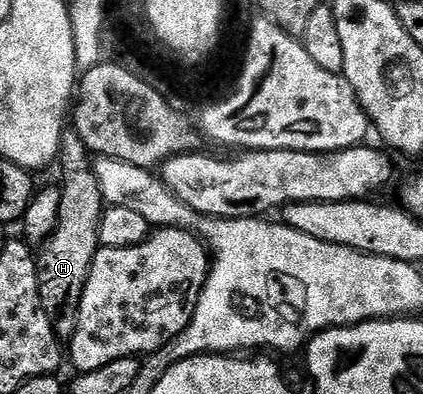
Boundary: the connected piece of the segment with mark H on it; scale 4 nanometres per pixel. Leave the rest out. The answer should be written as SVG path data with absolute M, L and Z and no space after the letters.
M67 127L62 133L60 165L66 181L60 184L62 197L58 221L54 233L41 245L37 253L38 289L44 314L56 330L58 339L70 341L76 334L76 322L80 314L80 298L84 298L84 286L92 270L92 262L99 250L100 222L104 211L104 201L100 182L92 178L92 153L86 149L80 134L74 127Z

